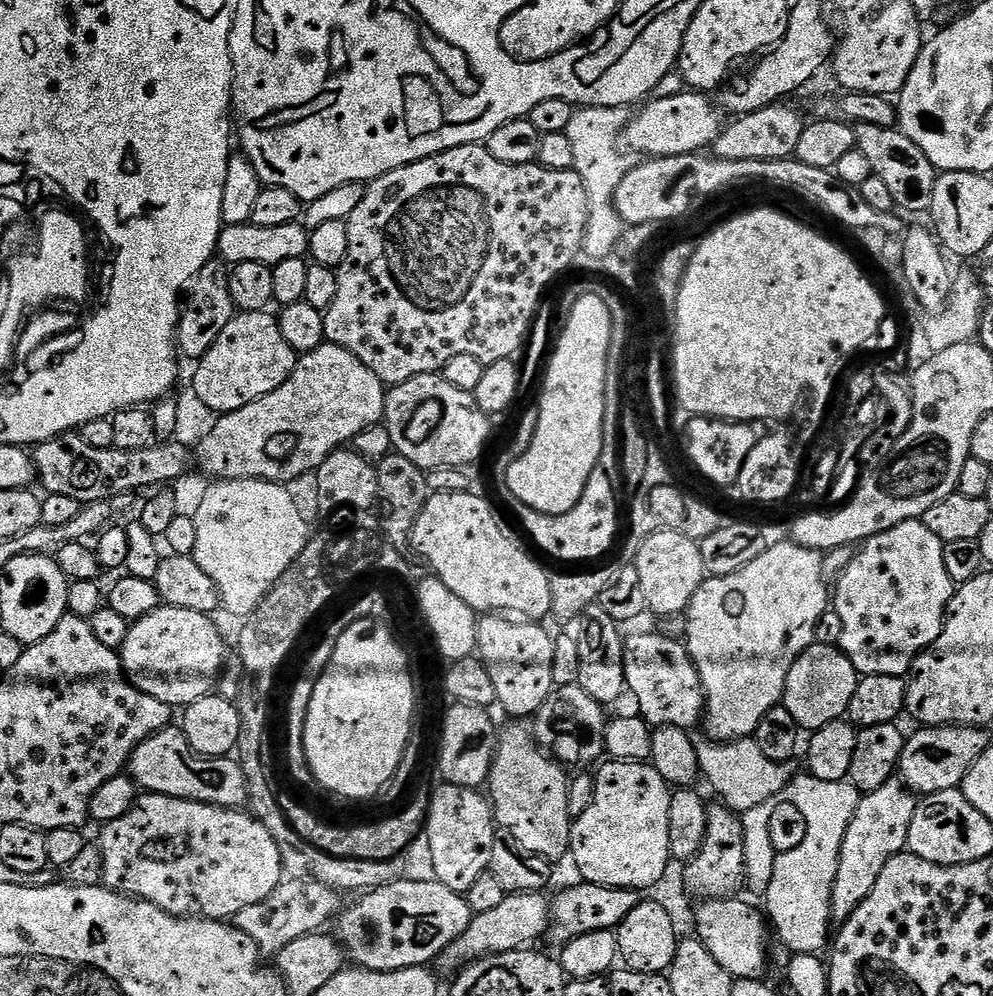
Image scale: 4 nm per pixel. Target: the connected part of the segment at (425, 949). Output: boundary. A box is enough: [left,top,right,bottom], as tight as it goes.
[334,878,474,972]

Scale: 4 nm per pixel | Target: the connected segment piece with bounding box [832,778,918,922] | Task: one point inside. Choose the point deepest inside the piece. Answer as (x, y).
(879, 829)

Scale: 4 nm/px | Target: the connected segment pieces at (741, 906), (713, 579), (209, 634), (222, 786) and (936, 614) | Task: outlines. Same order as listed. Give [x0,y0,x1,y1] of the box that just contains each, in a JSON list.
[[695,898,770,980],[686,542,830,741],[118,606,224,706],[130,726,247,808],[834,519,954,676]]

